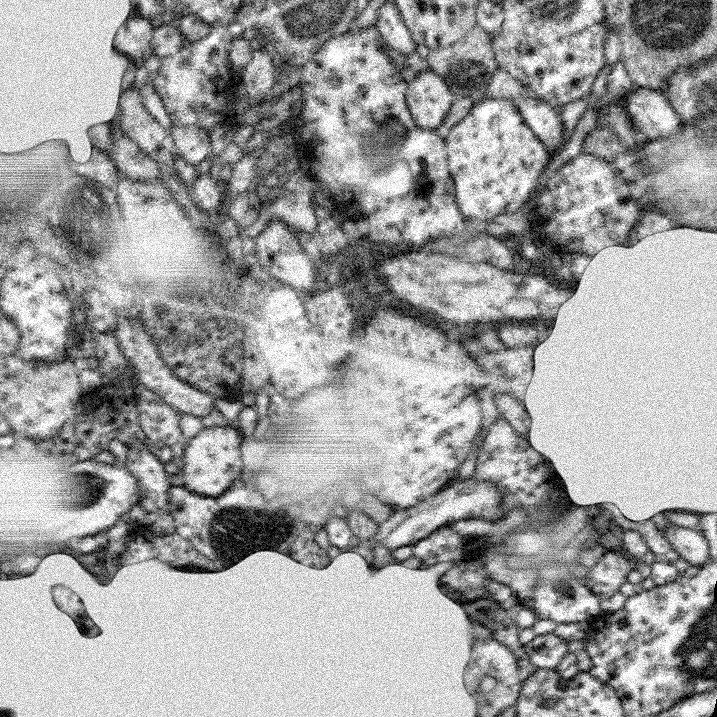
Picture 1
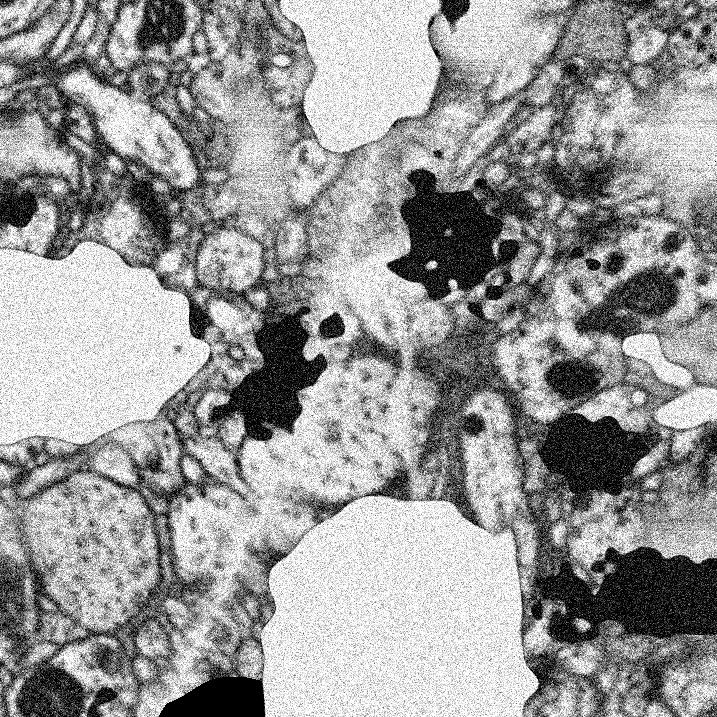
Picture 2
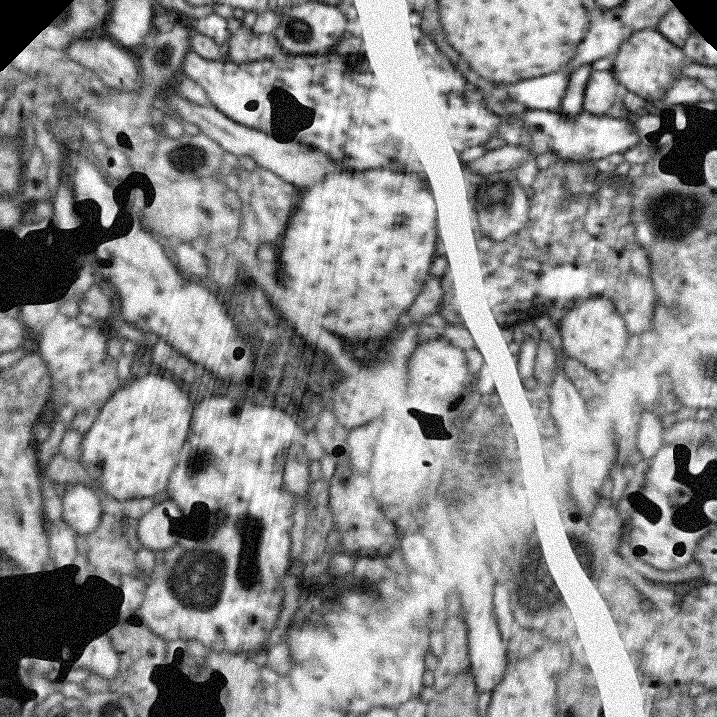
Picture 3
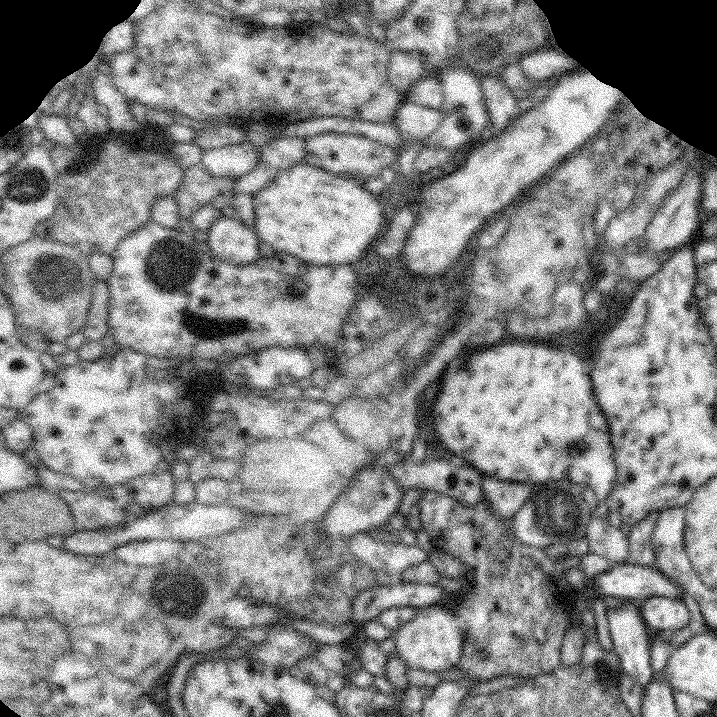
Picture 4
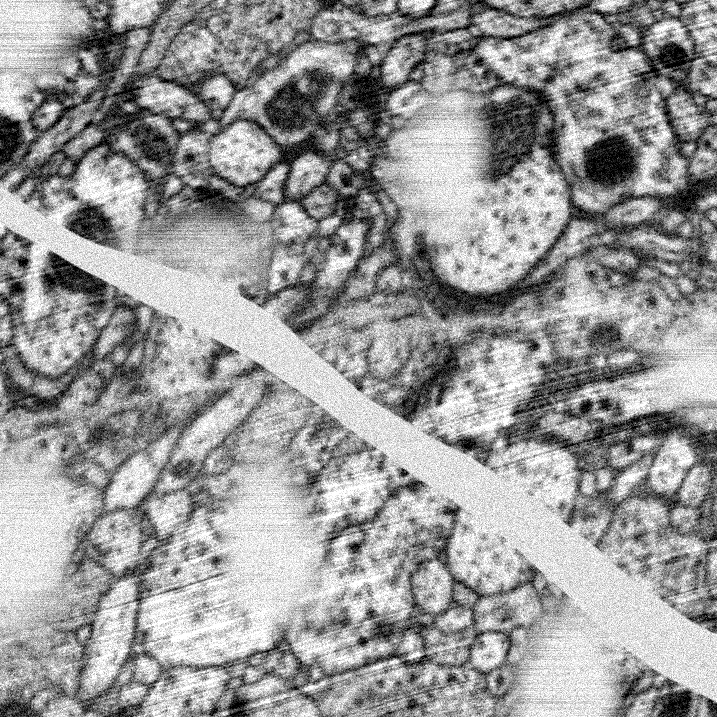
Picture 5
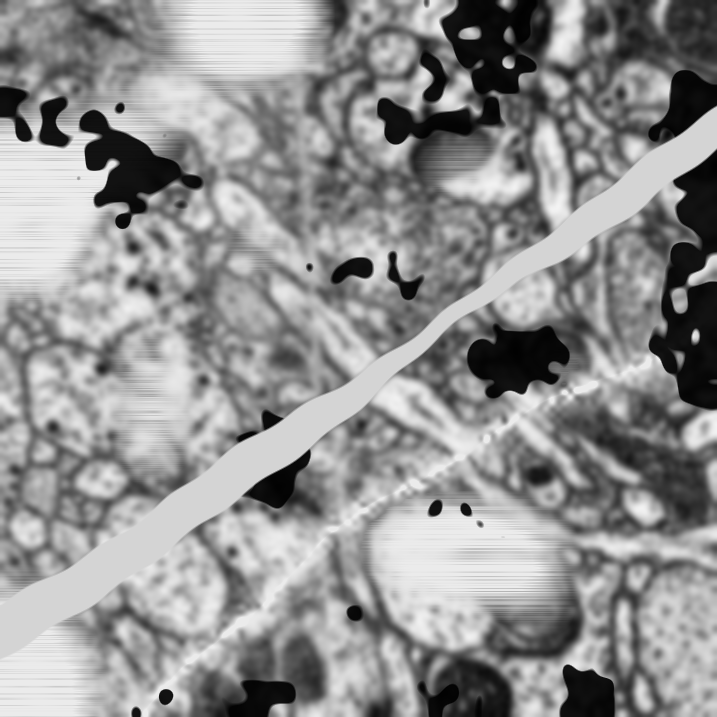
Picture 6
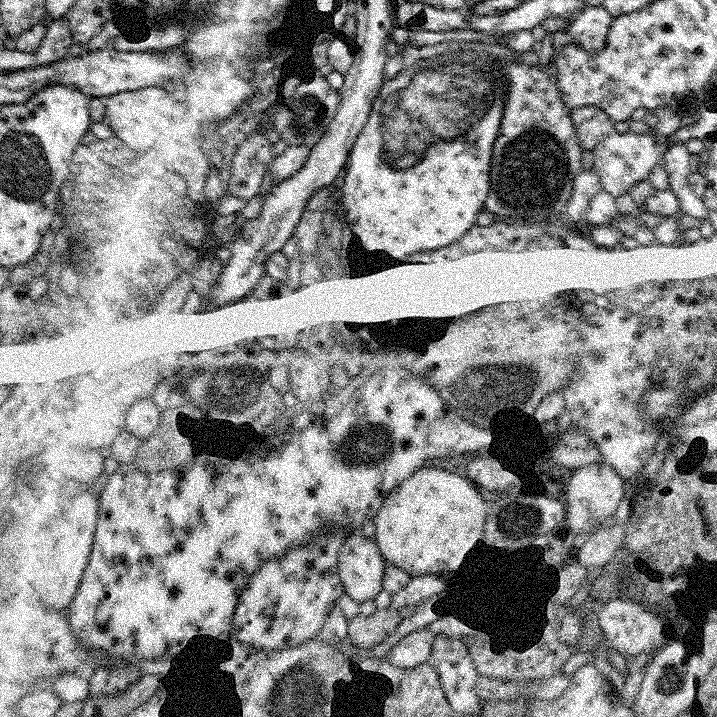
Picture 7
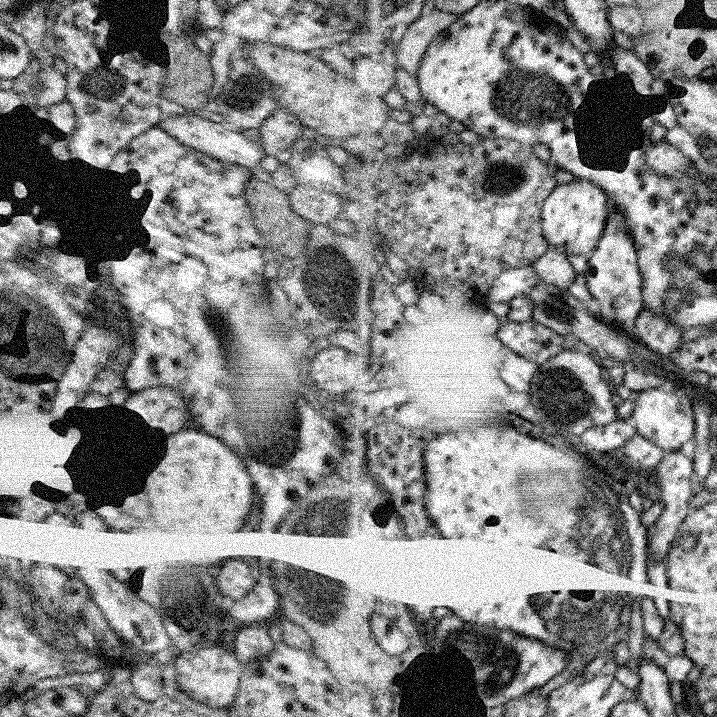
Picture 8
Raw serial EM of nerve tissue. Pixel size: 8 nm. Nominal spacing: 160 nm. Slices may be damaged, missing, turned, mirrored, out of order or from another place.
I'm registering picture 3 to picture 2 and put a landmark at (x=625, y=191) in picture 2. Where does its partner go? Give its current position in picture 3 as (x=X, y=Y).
(x=290, y=635)

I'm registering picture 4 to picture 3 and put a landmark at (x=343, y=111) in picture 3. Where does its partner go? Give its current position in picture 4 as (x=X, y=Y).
(x=653, y=392)

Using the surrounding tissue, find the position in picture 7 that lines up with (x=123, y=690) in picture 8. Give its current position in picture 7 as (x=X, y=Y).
(x=605, y=574)

